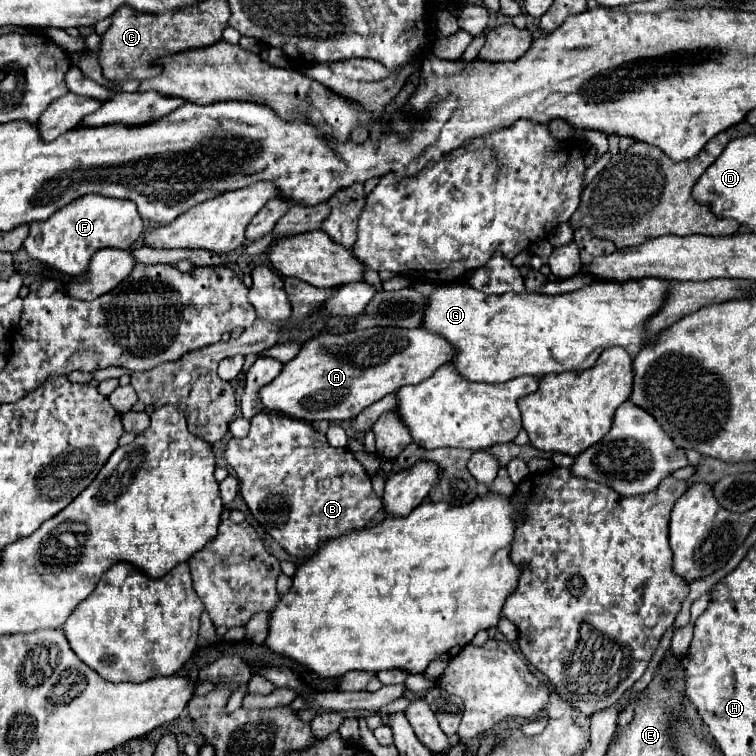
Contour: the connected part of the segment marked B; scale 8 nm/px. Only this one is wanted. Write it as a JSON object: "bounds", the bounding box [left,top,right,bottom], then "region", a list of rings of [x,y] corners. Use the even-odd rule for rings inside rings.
{"bounds":[224,412,382,560],"region":[[[260,412],[252,418],[250,434],[246,438],[232,438],[224,454],[228,466],[240,480],[240,494],[252,516],[292,556],[304,560],[312,558],[318,552],[320,542],[364,528],[382,510],[382,500],[372,490],[370,476],[362,464],[354,460],[352,452],[348,448],[332,448],[324,434],[302,420],[278,416],[278,412]]]}

